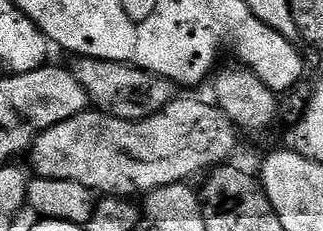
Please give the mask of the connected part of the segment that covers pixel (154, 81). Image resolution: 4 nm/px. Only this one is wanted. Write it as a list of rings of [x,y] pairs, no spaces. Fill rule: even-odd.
[[[76,57],[71,60],[70,70],[86,89],[91,106],[95,110],[119,119],[145,119],[170,105],[177,98],[177,84],[170,82],[161,75],[151,75],[141,67],[131,67],[128,63],[106,61],[105,59],[85,59]]]

